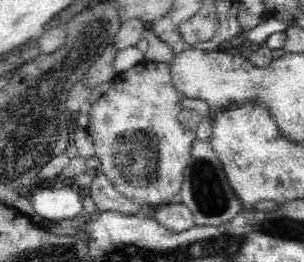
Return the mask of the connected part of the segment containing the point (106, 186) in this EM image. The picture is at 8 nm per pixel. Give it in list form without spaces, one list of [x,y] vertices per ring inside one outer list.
[[[99,171],[89,187],[89,195],[93,197],[93,201],[97,203],[97,207],[101,211],[113,211],[113,213],[121,213],[121,215],[141,215],[141,205],[135,199],[125,197],[119,189],[115,189],[115,183],[111,179],[107,179],[107,175],[103,171]]]

